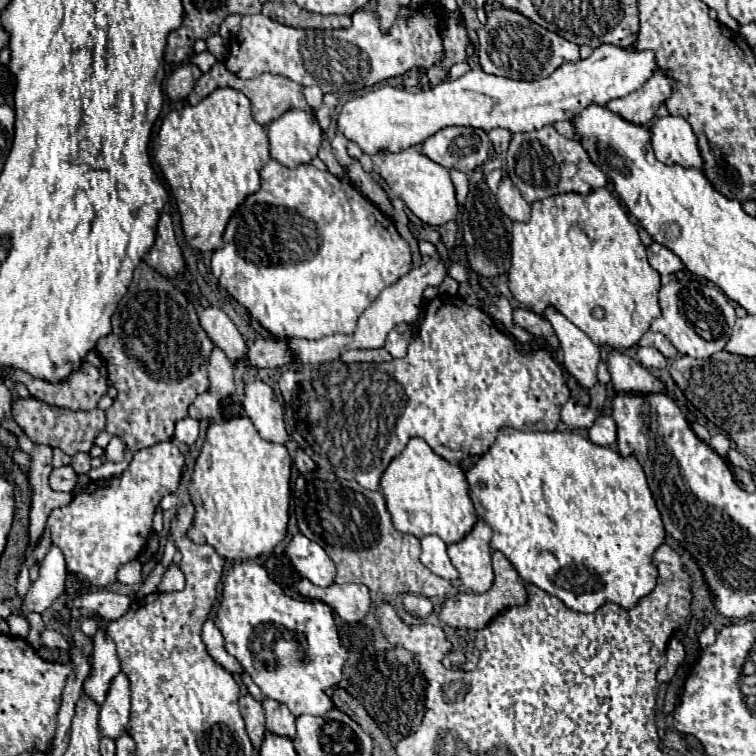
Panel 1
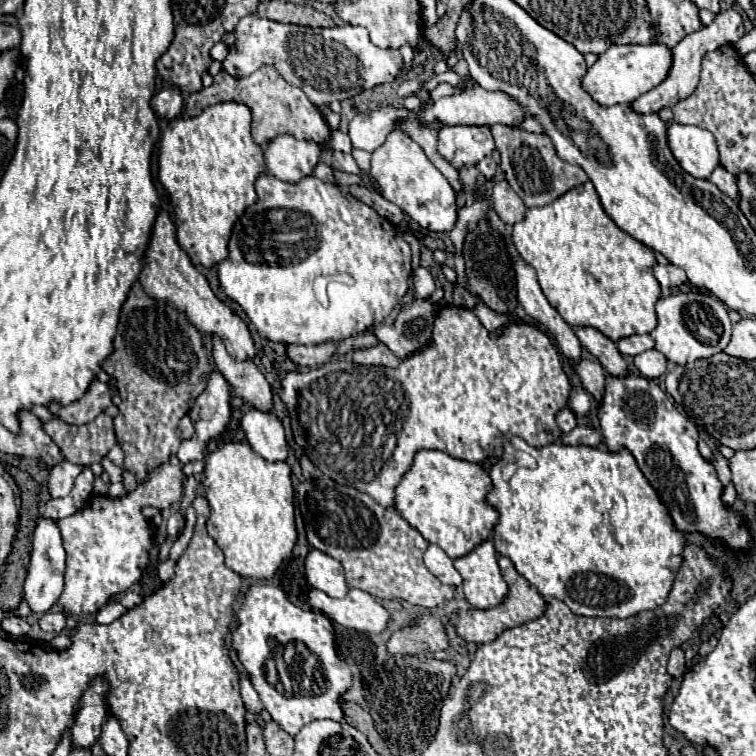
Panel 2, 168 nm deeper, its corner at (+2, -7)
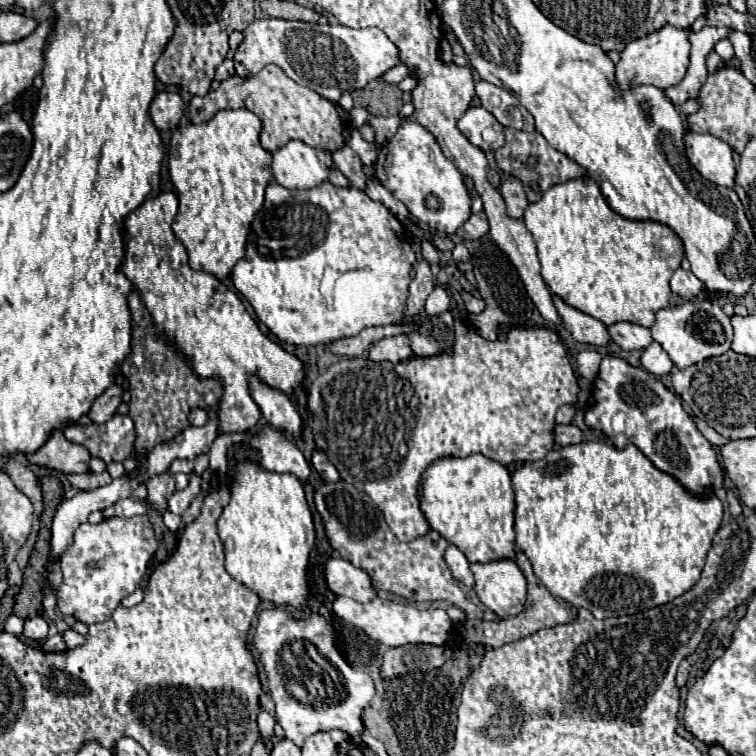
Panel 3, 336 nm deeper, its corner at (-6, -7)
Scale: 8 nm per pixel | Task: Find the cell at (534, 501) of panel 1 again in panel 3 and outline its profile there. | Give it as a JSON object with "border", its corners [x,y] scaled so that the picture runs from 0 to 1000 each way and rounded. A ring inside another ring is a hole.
{"border":[[[769,585],[761,590],[747,590],[739,595],[729,595],[724,601],[724,608],[708,608],[708,611],[694,611],[689,619],[679,624],[679,648],[681,648],[681,720],[687,728],[694,730],[700,738],[708,762],[716,767],[716,772],[731,786],[761,804],[776,804],[787,817],[808,817],[808,815],[829,815],[829,812],[843,812],[866,802],[874,802],[880,796],[888,796],[890,791],[901,788],[909,783],[922,767],[925,759],[933,749],[933,735],[938,728],[938,720],[946,709],[946,704],[954,696],[956,685],[956,667],[948,656],[938,656],[938,661],[922,661],[890,635],[890,630],[869,622],[853,603],[851,598],[832,587],[824,595],[816,595],[811,590],[803,590],[798,585]]]}

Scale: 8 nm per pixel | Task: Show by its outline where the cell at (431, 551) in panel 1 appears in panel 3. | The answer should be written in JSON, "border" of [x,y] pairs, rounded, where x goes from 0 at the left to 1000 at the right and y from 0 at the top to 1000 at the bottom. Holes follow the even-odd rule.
{"border":[[[597,720],[597,722],[589,728],[589,743],[591,743],[591,749],[594,749],[594,754],[597,754],[597,759],[599,759],[602,767],[612,770],[612,772],[620,775],[620,778],[628,772],[626,759],[623,759],[623,754],[620,754],[620,743],[618,743],[618,738],[607,730],[604,722]]]}

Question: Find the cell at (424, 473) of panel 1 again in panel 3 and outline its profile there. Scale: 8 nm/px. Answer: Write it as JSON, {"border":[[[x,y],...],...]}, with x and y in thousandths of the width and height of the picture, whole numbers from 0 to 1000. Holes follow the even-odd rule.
{"border":[[[639,601],[578,606],[557,630],[554,669],[567,696],[591,712],[594,720],[602,720],[620,743],[649,743],[681,735],[681,659],[673,622],[660,611]]]}

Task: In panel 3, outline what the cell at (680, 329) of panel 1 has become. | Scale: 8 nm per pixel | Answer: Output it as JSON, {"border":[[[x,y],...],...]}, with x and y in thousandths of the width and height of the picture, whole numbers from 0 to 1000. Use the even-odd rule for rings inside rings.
{"border":[[[909,397],[901,405],[872,410],[866,418],[861,442],[864,442],[864,450],[872,452],[877,463],[885,468],[890,481],[901,489],[922,481],[925,476],[959,468],[970,452],[967,421],[956,413],[954,405],[948,405],[940,397],[927,397],[927,399]]]}

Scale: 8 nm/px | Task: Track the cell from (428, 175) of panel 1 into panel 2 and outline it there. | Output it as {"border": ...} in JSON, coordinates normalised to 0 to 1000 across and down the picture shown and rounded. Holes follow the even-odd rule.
{"border":[[[520,172],[491,206],[491,235],[499,238],[504,257],[541,283],[557,302],[570,307],[594,307],[604,294],[602,251],[591,235],[567,214],[562,201],[533,175]]]}

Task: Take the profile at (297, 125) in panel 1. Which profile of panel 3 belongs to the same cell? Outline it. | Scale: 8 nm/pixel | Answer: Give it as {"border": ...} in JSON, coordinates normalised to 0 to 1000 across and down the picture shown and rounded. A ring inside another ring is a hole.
{"border":[[[385,185],[361,201],[361,233],[377,249],[417,249],[440,222],[438,204],[398,185]]]}

